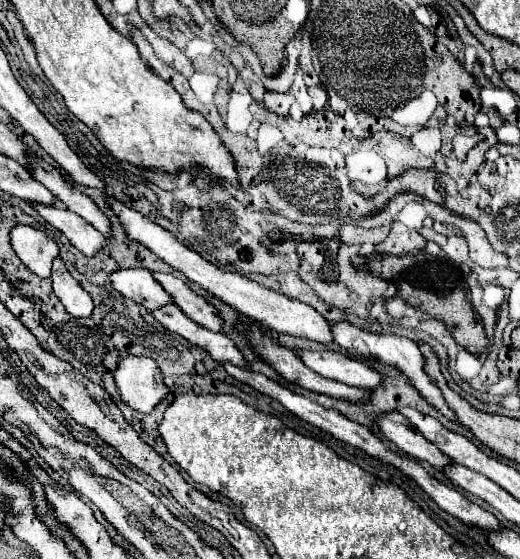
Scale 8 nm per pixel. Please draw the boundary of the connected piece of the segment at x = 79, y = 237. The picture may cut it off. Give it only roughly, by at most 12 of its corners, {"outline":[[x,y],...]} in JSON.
{"outline":[[33,207],[81,253],[93,257],[107,247],[105,235],[77,213]]}

